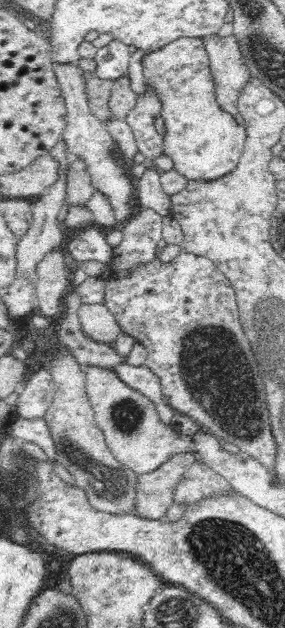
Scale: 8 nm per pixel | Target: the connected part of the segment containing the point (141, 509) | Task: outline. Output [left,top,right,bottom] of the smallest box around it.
[134,453,197,520]

